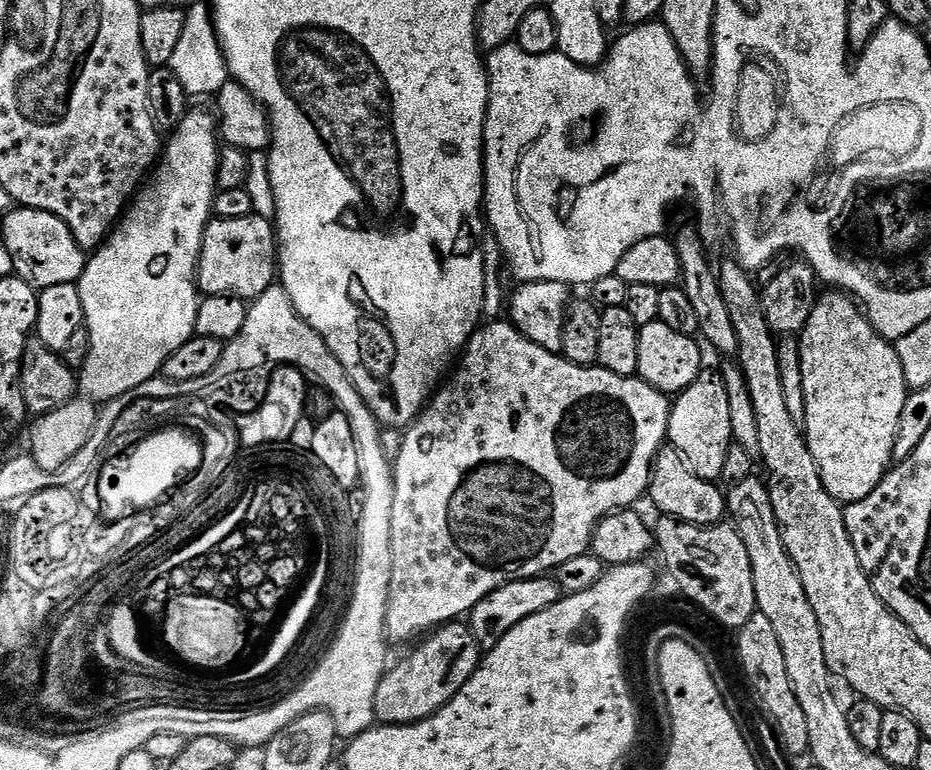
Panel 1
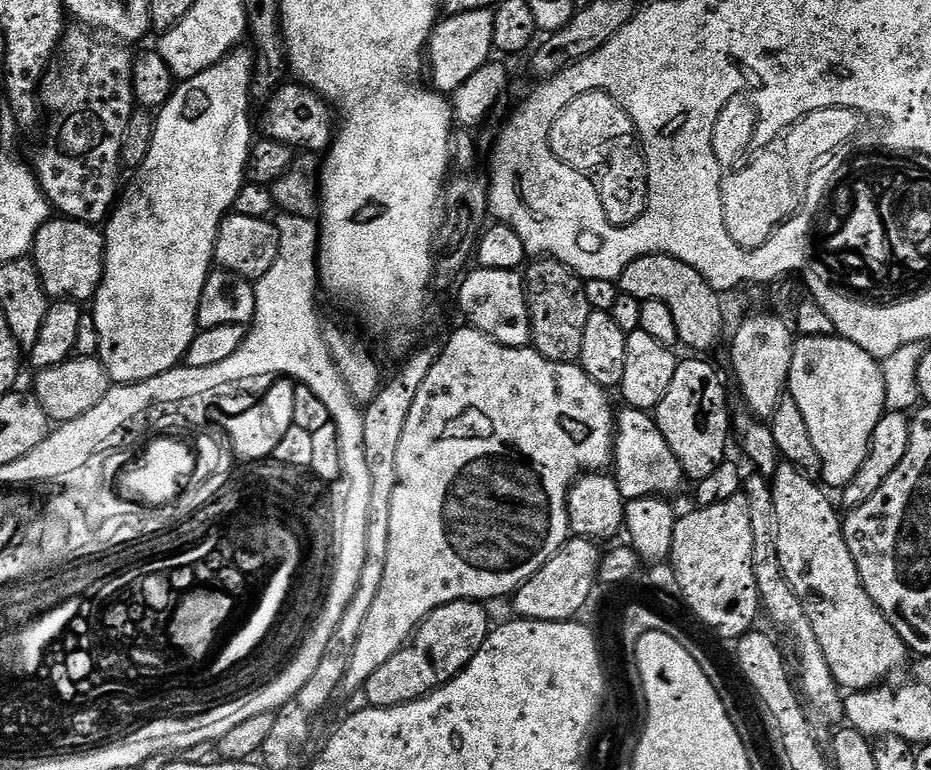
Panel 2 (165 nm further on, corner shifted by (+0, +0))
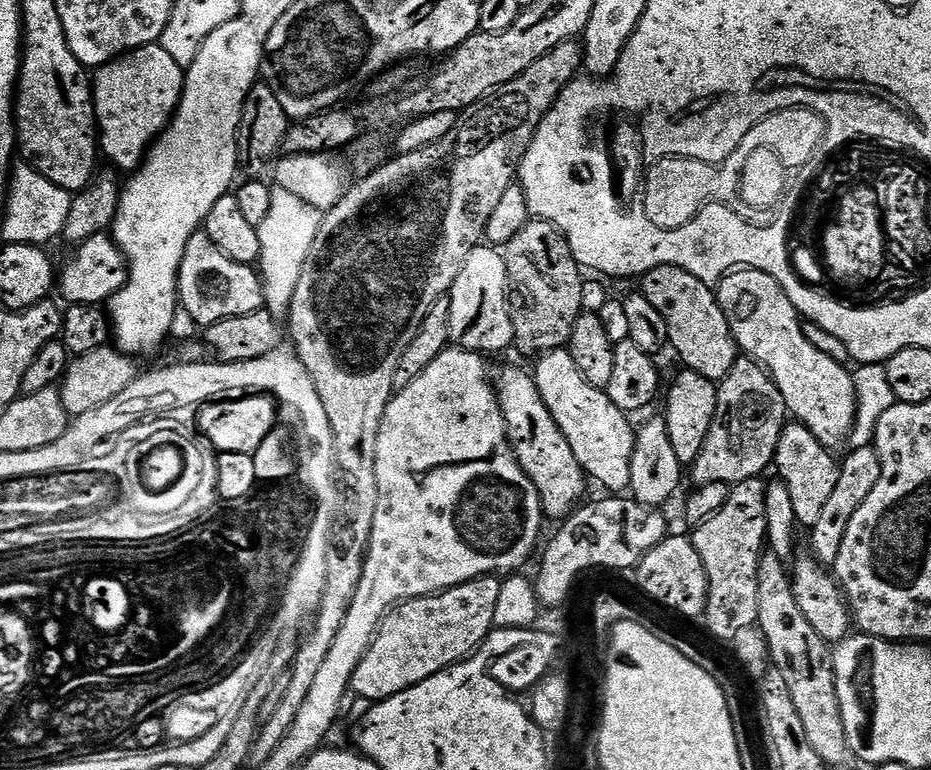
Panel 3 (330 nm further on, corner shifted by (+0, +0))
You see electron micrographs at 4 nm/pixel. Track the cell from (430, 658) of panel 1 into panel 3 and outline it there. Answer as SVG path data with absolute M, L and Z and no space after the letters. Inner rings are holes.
M480 576L434 596L419 596L416 600L396 605L381 620L370 650L354 672L351 691L367 702L379 702L394 694L402 694L402 690L410 690L410 686L418 686L418 682L426 682L426 678L434 678L434 674L468 659L494 630L494 610L498 606L500 585L501 581L495 576Z

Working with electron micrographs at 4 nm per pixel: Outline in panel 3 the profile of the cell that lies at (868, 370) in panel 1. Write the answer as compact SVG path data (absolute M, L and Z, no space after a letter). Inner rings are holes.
M746 268L729 272L715 293L737 349L745 357L757 360L771 374L789 413L806 425L822 446L839 450L843 444L847 445L856 427L856 387L852 372L806 342L802 319L777 280L765 272Z

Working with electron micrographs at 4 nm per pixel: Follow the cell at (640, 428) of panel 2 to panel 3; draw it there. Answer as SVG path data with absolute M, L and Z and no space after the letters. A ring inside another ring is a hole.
M559 348L535 361L534 379L542 402L550 410L558 430L566 434L570 450L582 466L585 476L596 480L612 494L624 494L631 489L630 464L636 446L637 429L632 428L629 413L618 410L603 388L590 386L582 378L582 370L567 348Z

